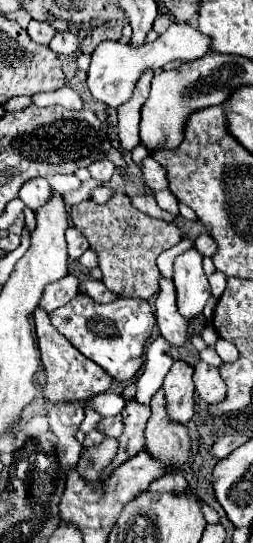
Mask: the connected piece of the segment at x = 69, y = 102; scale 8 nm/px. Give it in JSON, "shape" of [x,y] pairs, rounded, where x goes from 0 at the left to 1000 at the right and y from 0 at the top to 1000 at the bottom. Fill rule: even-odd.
{"shape":[[[249,158],[241,166],[209,169],[209,173],[162,173],[162,177],[130,177],[130,192],[146,195],[194,195],[194,192],[233,192],[265,203],[328,203],[328,188],[320,180],[273,162]]]}

